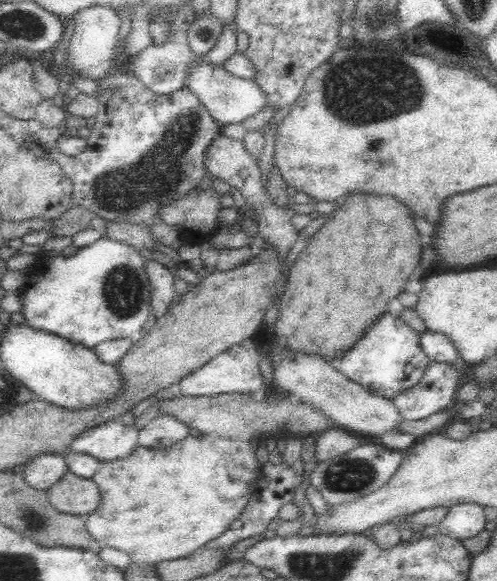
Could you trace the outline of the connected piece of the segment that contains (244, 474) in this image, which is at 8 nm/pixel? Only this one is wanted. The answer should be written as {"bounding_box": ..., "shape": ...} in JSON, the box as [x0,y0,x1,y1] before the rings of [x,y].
{"bounding_box":[84,435,260,565],"shape":[[[188,435],[184,440],[175,442],[172,446],[164,448],[146,448],[138,445],[132,454],[126,458],[116,459],[113,461],[102,461],[94,476],[93,482],[100,490],[100,503],[96,510],[91,514],[84,516],[86,530],[91,536],[102,546],[108,546],[122,550],[131,559],[132,563],[156,565],[160,562],[168,560],[177,560],[178,558],[185,558],[195,552],[197,549],[204,547],[204,544],[221,536],[230,527],[230,524],[240,517],[244,508],[248,505],[253,494],[253,488],[256,480],[259,477],[260,465],[256,459],[256,450],[252,450],[250,442],[244,440],[230,440],[230,438],[222,438],[220,435],[200,435],[194,437]]]}

